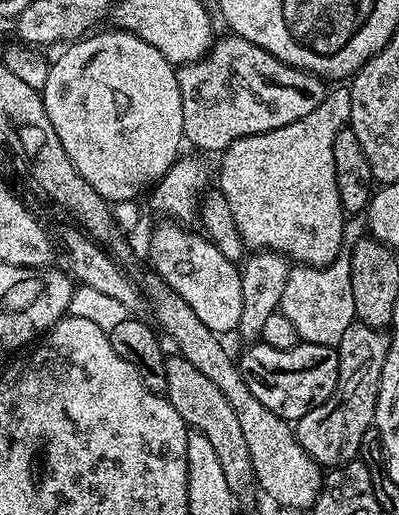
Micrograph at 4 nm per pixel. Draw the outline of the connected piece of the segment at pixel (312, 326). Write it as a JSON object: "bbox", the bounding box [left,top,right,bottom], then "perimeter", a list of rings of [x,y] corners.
{"bbox":[278,254,356,346],"perimeter":[[[340,254],[323,268],[292,267],[284,293],[281,294],[278,311],[283,312],[289,322],[293,322],[300,341],[321,346],[339,345],[341,334],[345,334],[345,330],[356,323],[350,259]]]}

